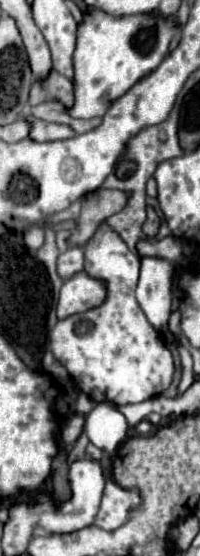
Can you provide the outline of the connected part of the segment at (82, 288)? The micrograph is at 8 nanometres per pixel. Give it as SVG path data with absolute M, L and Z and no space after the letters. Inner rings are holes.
M85 272L75 274L73 278L65 280L61 286L59 302L57 302L57 318L63 320L71 314L87 312L105 298L105 282L87 276Z

